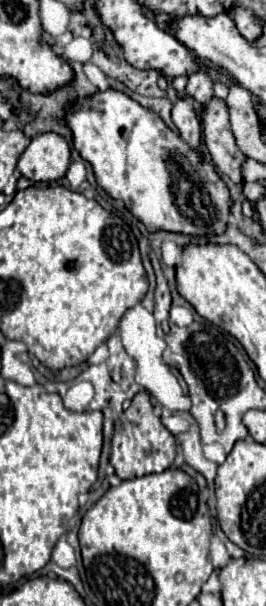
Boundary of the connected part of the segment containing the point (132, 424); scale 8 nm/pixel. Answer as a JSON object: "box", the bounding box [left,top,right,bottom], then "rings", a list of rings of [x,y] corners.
{"box":[109,390,177,480],"rings":[[[139,390],[135,398],[131,400],[131,406],[115,422],[113,446],[111,446],[111,456],[109,456],[109,462],[115,468],[115,474],[121,480],[129,480],[129,478],[139,478],[153,472],[163,472],[173,464],[175,454],[177,454],[175,436],[153,414],[149,394],[145,390]]]}

